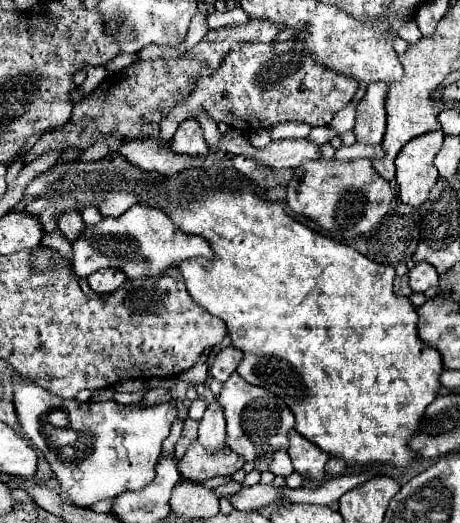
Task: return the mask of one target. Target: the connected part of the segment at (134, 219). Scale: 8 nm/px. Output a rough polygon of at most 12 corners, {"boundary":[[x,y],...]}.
{"boundary":[[133,205],[85,225],[73,271],[129,279],[213,257],[207,239],[167,213]]}

